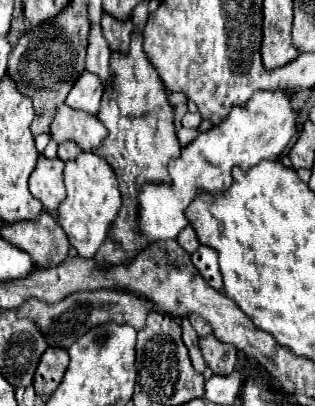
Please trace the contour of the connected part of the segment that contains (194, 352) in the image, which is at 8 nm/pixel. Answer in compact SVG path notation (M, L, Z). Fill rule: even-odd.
M182 315L182 323L180 323L180 325L182 325L182 339L184 339L184 345L186 345L188 353L190 353L192 365L194 365L194 369L196 369L198 373L202 373L202 371L206 369L206 363L204 363L202 353L200 353L200 347L198 347L198 335L196 335L196 331L192 329L190 321L188 321L188 315Z

